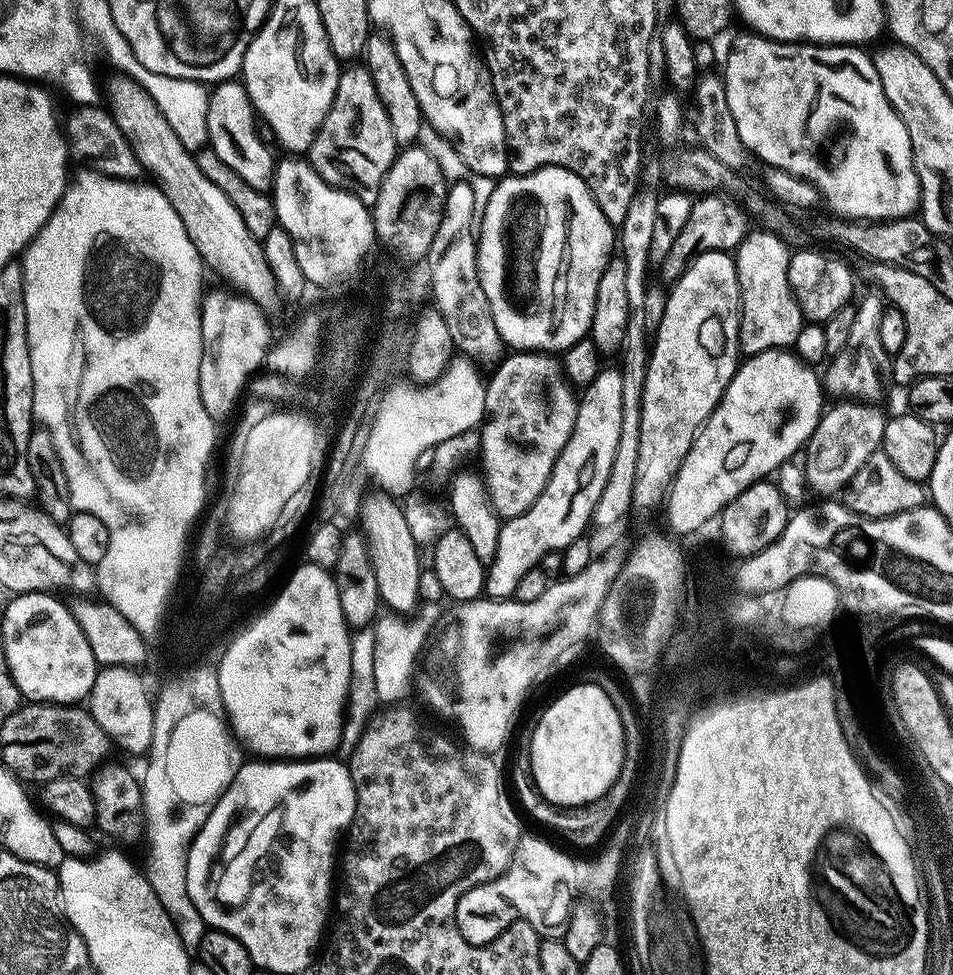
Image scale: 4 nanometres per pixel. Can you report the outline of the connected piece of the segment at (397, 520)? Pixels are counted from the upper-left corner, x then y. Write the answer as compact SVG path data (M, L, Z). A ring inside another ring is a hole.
M383 494L370 495L363 501L359 512L359 523L364 523L363 535L372 558L374 578L378 582L380 599L385 609L396 614L417 611L421 603L418 578L422 571L417 540L412 537L410 526L404 518L403 509L393 497ZM397 504L397 506L396 506ZM368 535L368 536L367 536Z

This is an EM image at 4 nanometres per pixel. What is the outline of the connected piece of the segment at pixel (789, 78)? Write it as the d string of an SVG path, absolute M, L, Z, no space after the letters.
M747 34L740 36L732 44L728 52L728 61L724 64L722 75L726 86L726 102L730 102L730 114L734 114L734 126L738 126L738 134L747 146L749 153L765 165L781 168L790 174L809 180L820 191L823 203L829 204L831 211L837 217L865 222L891 222L901 218L908 218L917 211L920 203L920 183L918 174L912 167L912 147L910 134L906 134L906 126L902 118L890 106L886 94L882 90L882 82L876 73L873 57L867 56L867 51L856 46L829 46L815 42L785 42L770 40L767 36Z

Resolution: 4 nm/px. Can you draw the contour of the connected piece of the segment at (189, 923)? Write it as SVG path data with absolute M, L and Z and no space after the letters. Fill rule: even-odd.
M149 815L146 820L146 840L152 843L148 848L148 870L146 877L148 885L154 890L158 902L162 902L162 910L170 918L174 930L178 930L178 938L189 950L199 949L206 931L202 914L198 914L198 906L190 898L190 890L186 886L186 866L188 865L188 850L191 845L193 833L164 832L168 820L164 816Z

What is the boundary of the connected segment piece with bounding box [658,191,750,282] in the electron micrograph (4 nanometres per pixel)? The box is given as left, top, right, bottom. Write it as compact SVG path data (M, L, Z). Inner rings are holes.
M715 191L693 199L690 219L686 221L686 226L682 226L682 234L678 234L674 246L670 246L670 254L666 254L666 258L659 261L658 268L665 276L663 279L668 282L679 280L680 275L696 257L703 252L713 251L717 247L716 240L720 240L719 251L731 253L739 248L750 231L748 223L750 223L750 217L742 207L741 201L731 195Z

